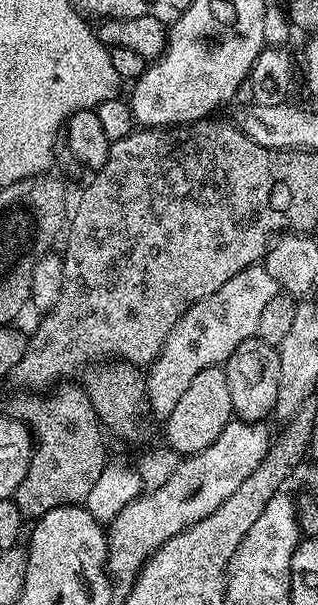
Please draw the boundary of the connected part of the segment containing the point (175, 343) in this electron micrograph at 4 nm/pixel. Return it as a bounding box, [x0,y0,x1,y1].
[144,264,277,419]

